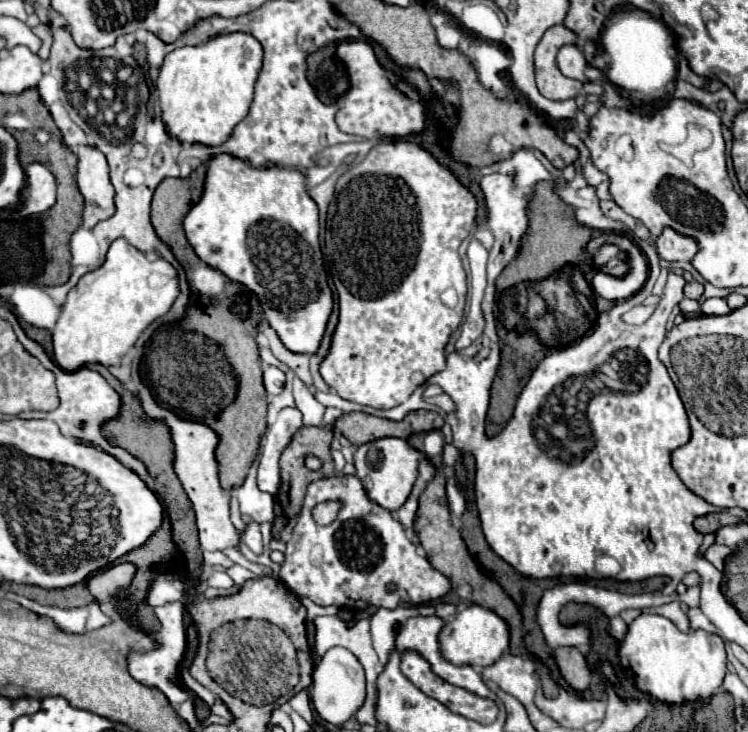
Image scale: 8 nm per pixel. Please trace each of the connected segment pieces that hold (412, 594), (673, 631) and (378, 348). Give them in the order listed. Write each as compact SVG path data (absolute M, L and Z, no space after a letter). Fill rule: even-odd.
M333 476L333 478L317 480L317 482L309 484L303 510L299 514L299 520L293 528L291 538L287 540L285 562L281 564L279 578L295 596L299 596L299 598L307 596L319 606L333 604L339 608L341 606L365 608L371 604L377 608L395 610L401 604L419 606L419 604L429 604L429 602L443 598L451 588L449 580L441 572L433 570L433 566L429 564L427 558L423 558L415 552L415 546L407 540L399 520L395 520L393 514L387 512L385 508L379 508L377 504L371 504L371 500L367 500L367 494L363 492L363 484L359 484L357 476ZM327 500L337 500L341 504L341 508L339 508L339 514L333 524L319 526L317 522L313 522L311 510L315 504L327 502ZM387 584L397 584L397 590L387 592Z
M643 614L627 630L619 648L621 666L631 670L635 686L651 698L665 704L685 704L711 698L719 692L727 674L725 644L719 636L697 630L679 632L671 620L663 616Z
M393 140L393 142L375 144L369 150L369 154L359 164L351 166L337 180L335 196L333 196L333 200L329 204L329 214L327 214L325 254L327 254L327 262L329 262L331 274L333 274L335 288L339 292L339 324L337 324L337 330L333 334L331 352L321 364L321 376L325 378L327 386L331 386L341 398L345 398L349 402L373 406L373 408L379 408L379 410L395 408L401 402L405 402L413 394L413 390L417 386L421 386L427 378L431 378L433 374L437 374L437 372L441 372L445 368L445 344L447 344L449 336L457 330L457 326L461 324L463 306L465 306L465 294L467 294L465 270L463 270L463 264L461 264L457 248L469 236L469 232L473 228L475 212L477 212L475 196L445 166L441 166L427 150L423 150L421 146L417 146L413 142L407 142L407 140ZM449 294L453 294L451 300L447 300Z

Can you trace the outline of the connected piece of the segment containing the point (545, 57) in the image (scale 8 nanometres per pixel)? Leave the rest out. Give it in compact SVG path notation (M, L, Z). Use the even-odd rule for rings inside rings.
M555 26L555 28L549 28L543 34L541 42L537 44L535 80L537 80L539 92L549 100L575 98L583 88L583 84L579 80L563 76L555 64L555 56L559 52L559 48L563 44L571 44L569 40L575 40L575 36L571 36L571 32L567 32L567 28Z

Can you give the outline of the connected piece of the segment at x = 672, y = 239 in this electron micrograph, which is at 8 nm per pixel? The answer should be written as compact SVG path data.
M665 228L663 234L657 238L657 254L661 260L677 262L677 260L691 260L697 252L695 240L687 240L685 236L679 236L675 230Z

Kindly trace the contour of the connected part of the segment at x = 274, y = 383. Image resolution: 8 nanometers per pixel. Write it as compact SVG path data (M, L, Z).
M265 368L263 370L263 386L267 390L267 396L275 396L283 390L283 384L285 384L285 374L279 370L279 368Z

